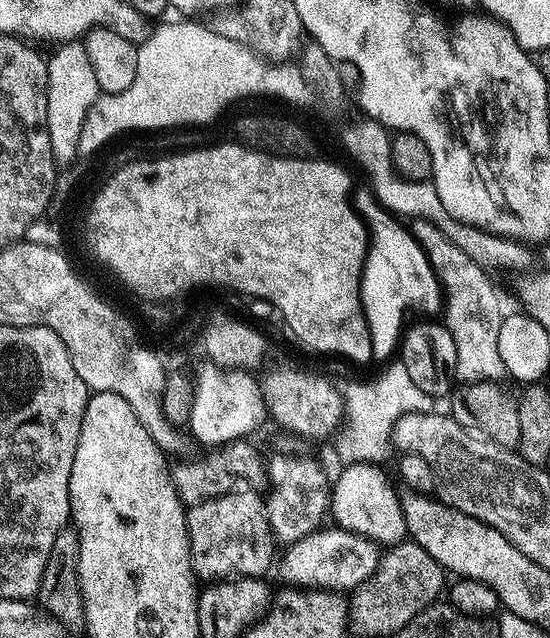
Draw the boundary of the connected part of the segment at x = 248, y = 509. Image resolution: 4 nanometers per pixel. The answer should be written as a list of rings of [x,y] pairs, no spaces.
[[[246,487],[230,491],[222,498],[193,504],[187,510],[192,567],[199,580],[212,583],[217,579],[224,581],[229,578],[254,579],[267,576],[272,558],[273,563],[277,558],[278,543],[273,536],[265,504],[263,494],[260,496],[260,493]]]

